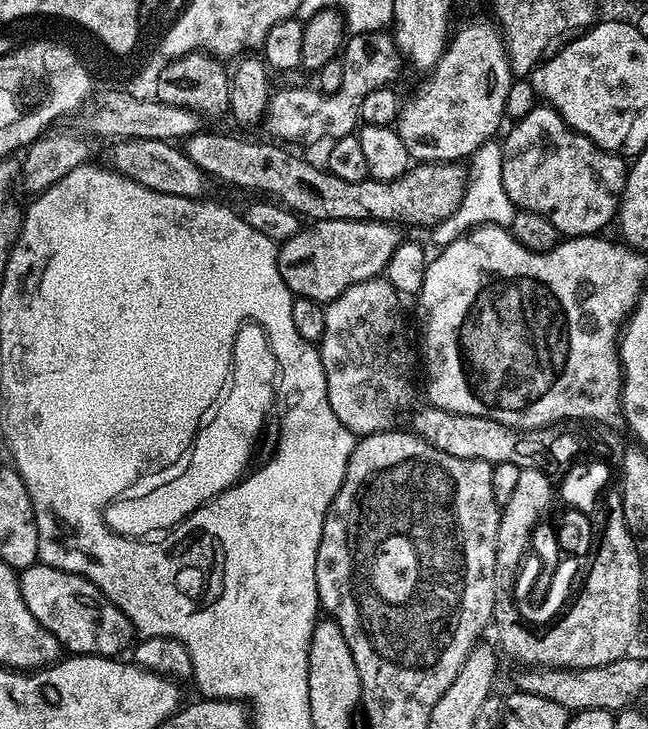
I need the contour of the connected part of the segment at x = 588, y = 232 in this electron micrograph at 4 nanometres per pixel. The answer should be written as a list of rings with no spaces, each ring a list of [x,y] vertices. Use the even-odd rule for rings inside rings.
[[[535,106],[512,125],[514,126],[509,130],[508,137],[502,140],[500,175],[504,192],[510,202],[515,204],[517,209],[550,218],[550,222],[554,222],[556,229],[565,237],[595,236],[603,233],[603,228],[617,219],[620,196],[626,186],[629,169],[625,157],[602,150],[590,138],[574,131],[553,108],[547,106]]]

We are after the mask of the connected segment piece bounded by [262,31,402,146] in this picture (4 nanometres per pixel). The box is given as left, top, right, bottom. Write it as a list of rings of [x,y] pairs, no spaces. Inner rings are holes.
[[[387,31],[355,33],[345,43],[342,49],[342,59],[344,61],[342,86],[339,86],[334,93],[324,93],[311,86],[311,88],[284,88],[281,92],[273,91],[269,95],[268,108],[264,111],[262,125],[264,124],[265,130],[272,135],[269,137],[273,141],[296,146],[292,144],[316,144],[324,139],[331,142],[343,136],[353,135],[361,123],[360,107],[366,99],[366,94],[379,88],[395,85],[396,75],[400,72],[400,64],[402,65],[400,49],[396,47],[395,39]]]

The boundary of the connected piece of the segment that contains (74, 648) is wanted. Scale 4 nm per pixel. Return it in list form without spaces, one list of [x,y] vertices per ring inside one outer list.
[[[37,562],[23,569],[19,577],[22,598],[30,614],[56,636],[61,649],[78,656],[116,658],[133,647],[134,629],[130,618],[85,576]]]

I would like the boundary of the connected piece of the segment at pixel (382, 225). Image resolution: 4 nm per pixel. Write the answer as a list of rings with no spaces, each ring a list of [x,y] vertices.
[[[318,220],[301,227],[294,238],[279,245],[278,274],[293,297],[313,300],[327,306],[350,286],[375,280],[385,271],[391,255],[398,250],[402,236],[395,223],[387,220]]]

